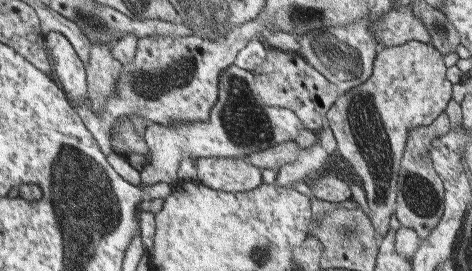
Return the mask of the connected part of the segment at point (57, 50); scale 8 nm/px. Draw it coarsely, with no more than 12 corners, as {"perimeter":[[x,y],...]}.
{"perimeter":[[60,32],[47,42],[72,102],[92,105],[89,70]]}

